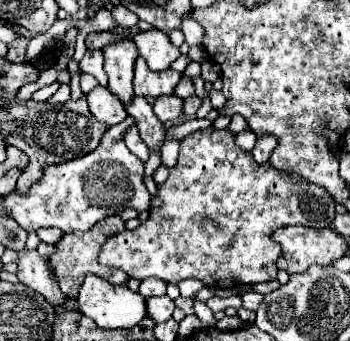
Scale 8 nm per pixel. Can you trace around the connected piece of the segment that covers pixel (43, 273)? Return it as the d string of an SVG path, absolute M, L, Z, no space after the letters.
M36 250L32 252L20 252L18 260L18 280L28 286L30 290L42 294L52 306L60 308L64 302L64 294L60 292L58 284L50 278L50 266L48 260L38 256Z

